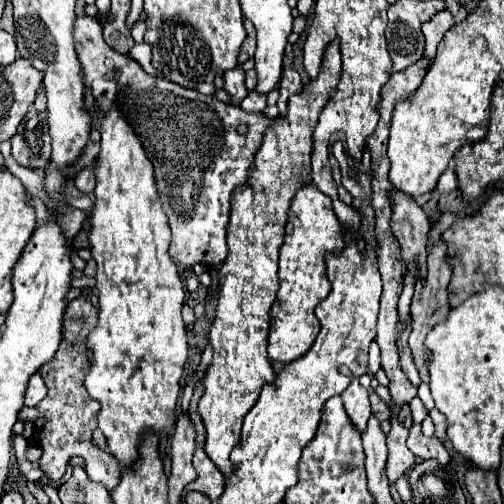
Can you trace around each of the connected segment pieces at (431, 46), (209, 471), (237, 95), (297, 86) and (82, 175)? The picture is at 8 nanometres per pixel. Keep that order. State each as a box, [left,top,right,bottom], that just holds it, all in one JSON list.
[[422,11,456,63],[186,449,224,503],[224,69,248,107],[278,67,302,111],[74,164,96,194]]

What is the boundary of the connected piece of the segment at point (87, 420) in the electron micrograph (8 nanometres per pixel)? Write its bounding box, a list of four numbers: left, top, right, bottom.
[18,295,120,491]

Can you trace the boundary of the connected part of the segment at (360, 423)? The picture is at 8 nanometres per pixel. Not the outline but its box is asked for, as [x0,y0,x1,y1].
[340,379,370,433]

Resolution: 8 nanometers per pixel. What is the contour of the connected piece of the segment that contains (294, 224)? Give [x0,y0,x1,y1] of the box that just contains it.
[268,183,344,363]

